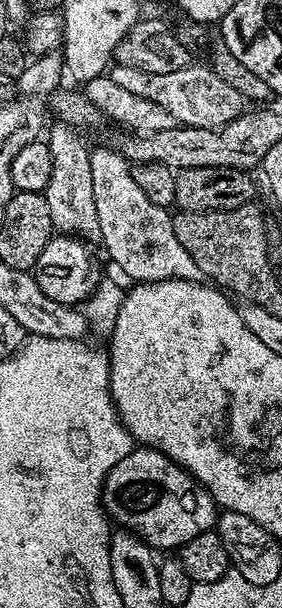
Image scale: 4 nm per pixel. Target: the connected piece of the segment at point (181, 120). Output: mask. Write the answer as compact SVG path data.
M197 62L174 73L153 76L142 69L130 69L129 66L116 64L114 79L118 86L126 86L126 90L138 94L138 98L150 98L150 102L156 102L162 106L162 110L168 110L177 125L185 128L222 128L241 115L243 108L240 107L246 104L238 91L218 78L211 67Z

